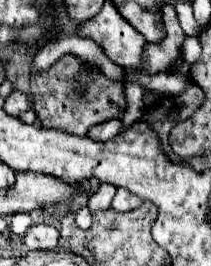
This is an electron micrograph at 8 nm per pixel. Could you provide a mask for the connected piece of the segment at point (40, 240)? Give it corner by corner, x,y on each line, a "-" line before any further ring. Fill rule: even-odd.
33,225
25,233
25,245
29,249
55,249
59,245
59,229
53,225

